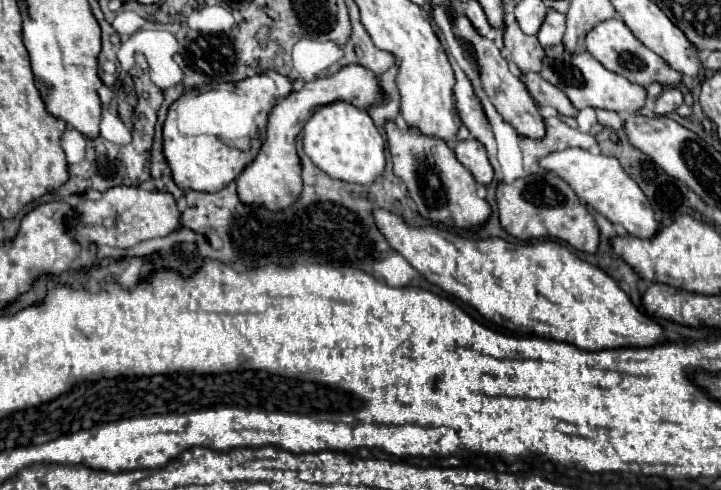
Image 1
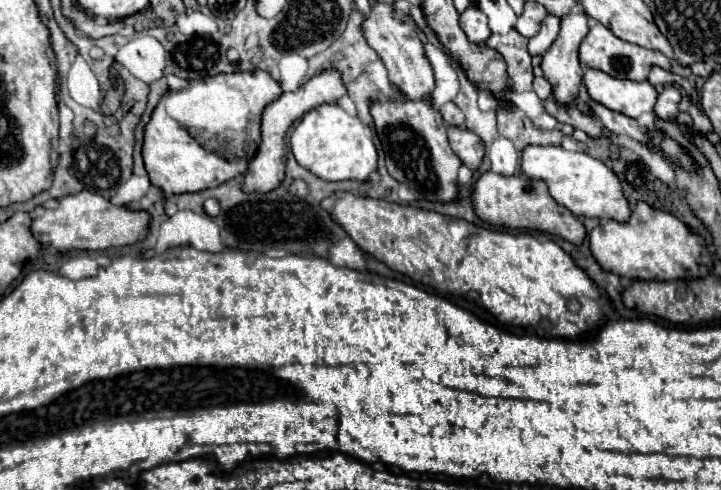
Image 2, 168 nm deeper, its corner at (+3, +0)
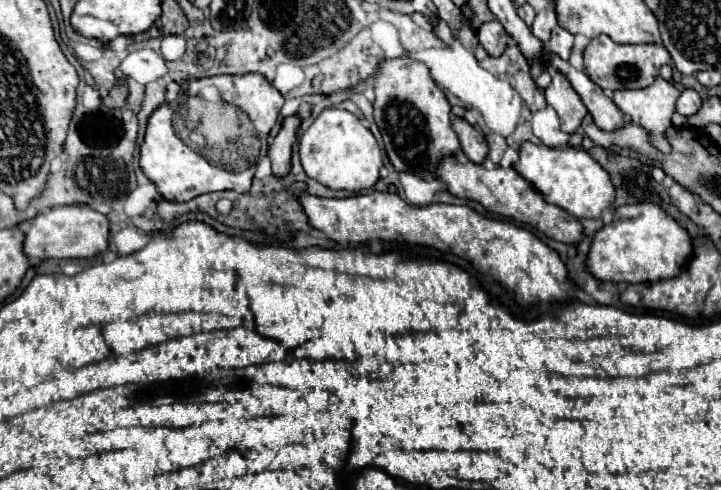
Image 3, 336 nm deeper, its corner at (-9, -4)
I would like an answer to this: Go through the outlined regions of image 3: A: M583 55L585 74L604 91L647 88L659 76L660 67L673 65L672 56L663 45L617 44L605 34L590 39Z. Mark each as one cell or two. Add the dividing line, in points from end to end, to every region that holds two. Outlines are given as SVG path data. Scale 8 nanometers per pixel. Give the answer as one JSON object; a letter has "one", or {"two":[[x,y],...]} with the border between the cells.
{"A":"one"}

